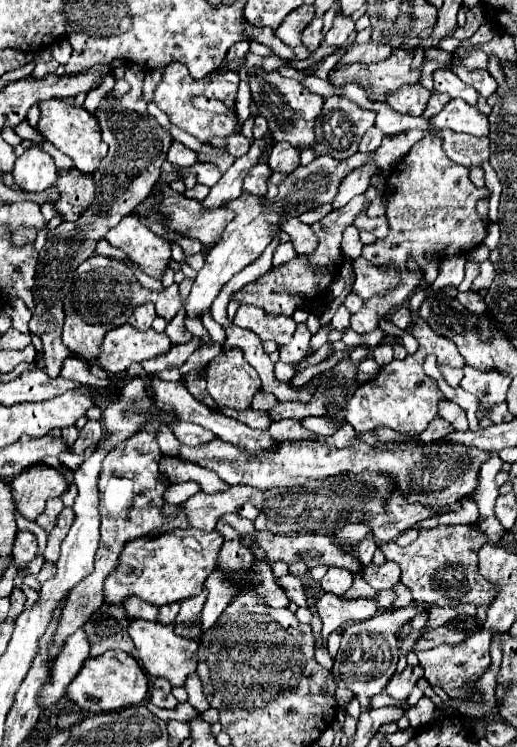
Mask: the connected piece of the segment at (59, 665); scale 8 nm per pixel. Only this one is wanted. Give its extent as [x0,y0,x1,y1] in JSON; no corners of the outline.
[42,627,90,709]

